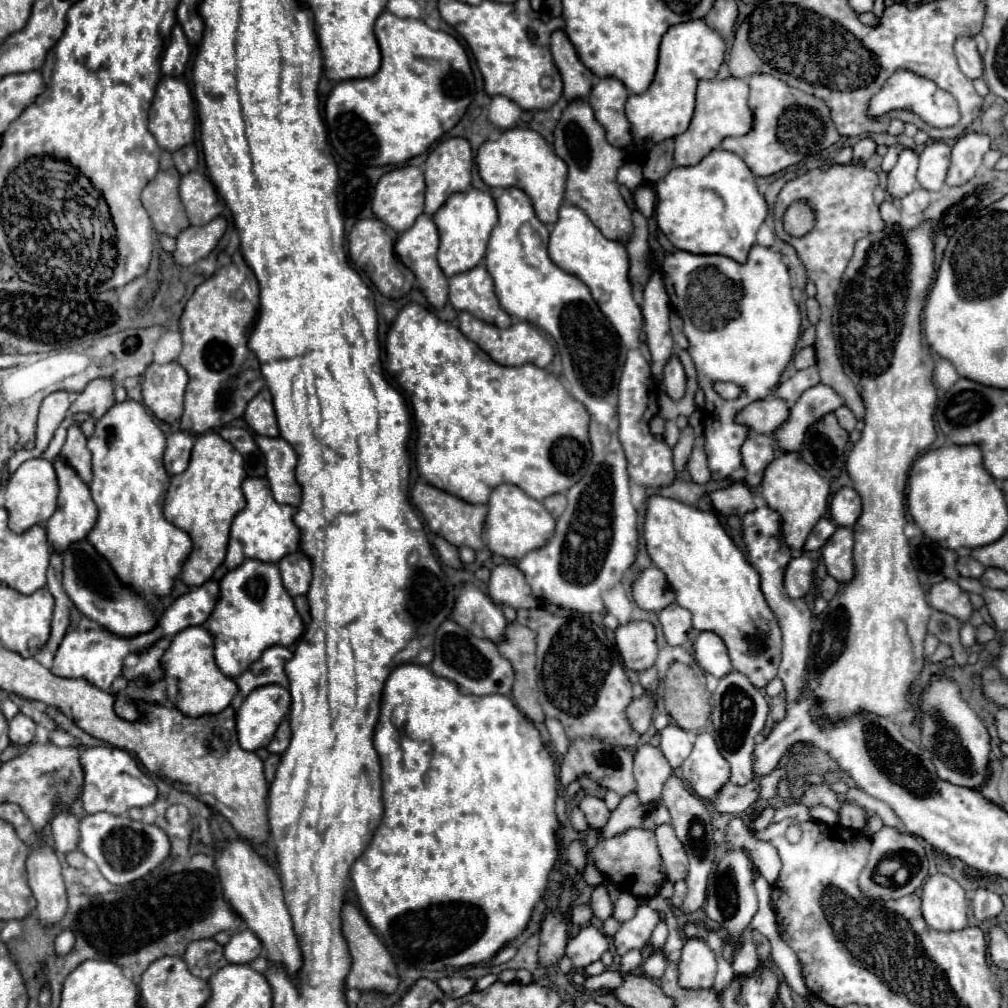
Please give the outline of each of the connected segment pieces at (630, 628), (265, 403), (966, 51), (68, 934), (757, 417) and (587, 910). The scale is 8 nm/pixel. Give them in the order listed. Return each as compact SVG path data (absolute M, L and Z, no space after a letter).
M630 621L614 629L616 647L628 669L644 671L656 661L656 631L648 621Z
M266 387L248 403L248 407L244 411L244 419L246 419L248 427L258 435L266 435L266 437L280 435L274 405L272 405L272 395Z
M958 37L954 43L954 51L956 51L956 59L960 69L970 77L982 77L982 59L980 53L976 49L976 41L974 37Z
M67 929L62 931L62 933L58 935L54 943L56 954L59 956L68 954L72 950L74 942L75 937L72 931Z
M772 397L750 403L736 415L736 421L756 433L772 433L776 427L780 427L780 423L784 423L786 417L788 417L786 401Z
M590 903L576 905L572 909L572 923L576 923L576 925L588 925L592 919L594 919L594 911L592 911Z

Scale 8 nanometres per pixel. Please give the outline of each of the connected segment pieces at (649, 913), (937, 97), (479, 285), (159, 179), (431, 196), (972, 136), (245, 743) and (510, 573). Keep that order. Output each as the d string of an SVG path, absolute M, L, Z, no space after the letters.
M640 905L636 915L630 921L624 921L618 933L614 935L614 945L618 955L628 953L630 949L642 949L648 943L658 923L660 923L658 911L650 909L648 905Z
M896 71L896 75L892 75L888 79L888 83L880 89L880 93L872 97L868 113L872 117L880 117L892 109L912 109L932 127L952 127L960 119L958 105L956 105L956 99L952 95L948 95L946 91L940 91L936 87L936 83L932 83L930 79L912 75L910 71Z
M484 265L450 277L450 303L454 309L468 311L500 329L510 327L512 323L510 315L496 299L494 281Z
M162 151L160 169L142 191L142 205L146 207L154 229L160 235L176 237L190 225L184 213L184 205L178 197L178 183L180 175L172 163L172 155L168 151Z
M450 137L436 145L436 149L428 155L426 169L424 169L424 177L426 177L426 209L424 209L424 213L426 215L432 217L440 209L440 205L448 199L448 195L470 189L472 165L474 165L472 149L464 137Z
M966 131L956 139L956 145L952 147L952 163L948 169L946 183L948 185L960 185L966 183L976 169L982 165L984 153L990 149L990 137L986 133Z
M280 685L258 687L252 691L236 711L236 731L240 747L246 751L256 751L266 747L282 717L290 711L290 691Z
M496 565L488 581L488 595L496 603L506 603L514 609L530 609L538 605L532 589L528 587L524 573L516 565Z

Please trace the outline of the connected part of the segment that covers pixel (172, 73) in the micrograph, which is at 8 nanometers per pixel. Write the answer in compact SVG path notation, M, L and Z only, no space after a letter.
M180 25L172 29L170 43L166 47L166 53L162 57L162 73L168 77L182 77L186 63L190 59L190 47L184 37L184 31Z

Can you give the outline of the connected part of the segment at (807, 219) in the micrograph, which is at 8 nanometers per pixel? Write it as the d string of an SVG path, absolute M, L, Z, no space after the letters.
M794 203L784 215L784 229L790 235L804 235L812 229L812 209L806 203Z

